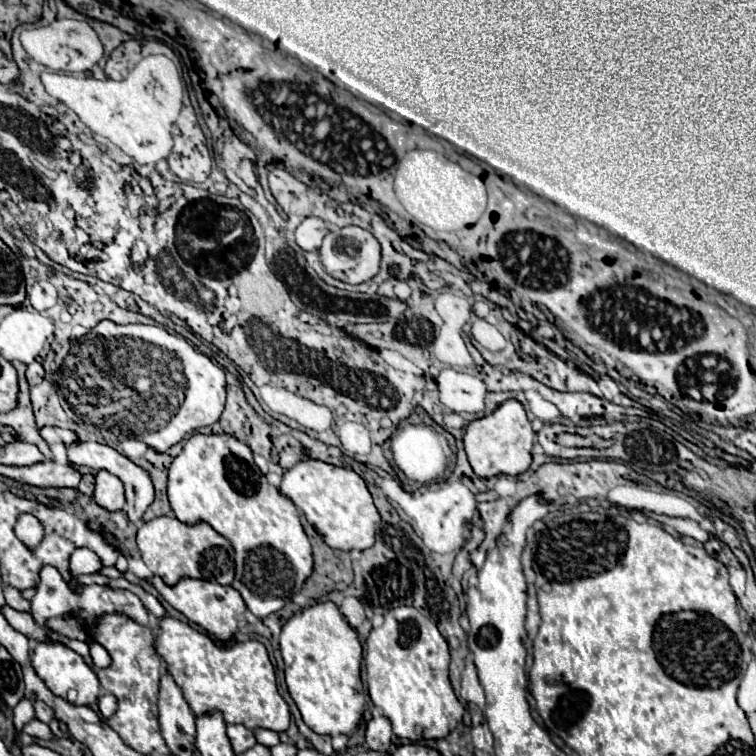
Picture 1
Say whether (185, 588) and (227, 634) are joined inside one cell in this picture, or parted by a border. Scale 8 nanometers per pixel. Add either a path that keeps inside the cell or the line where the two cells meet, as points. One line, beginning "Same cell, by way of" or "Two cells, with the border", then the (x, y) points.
Same cell, by way of (195, 592), (219, 630)

